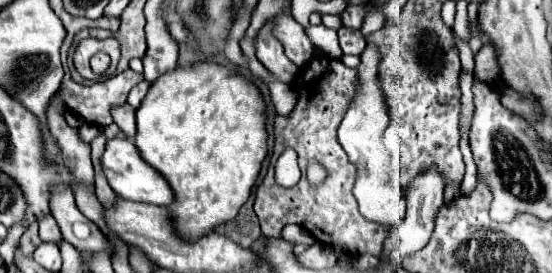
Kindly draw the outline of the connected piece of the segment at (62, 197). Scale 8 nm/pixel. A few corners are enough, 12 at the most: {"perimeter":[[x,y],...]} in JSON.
{"perimeter":[[56,188],[50,198],[66,242],[86,252],[110,242],[76,208],[72,190]]}

